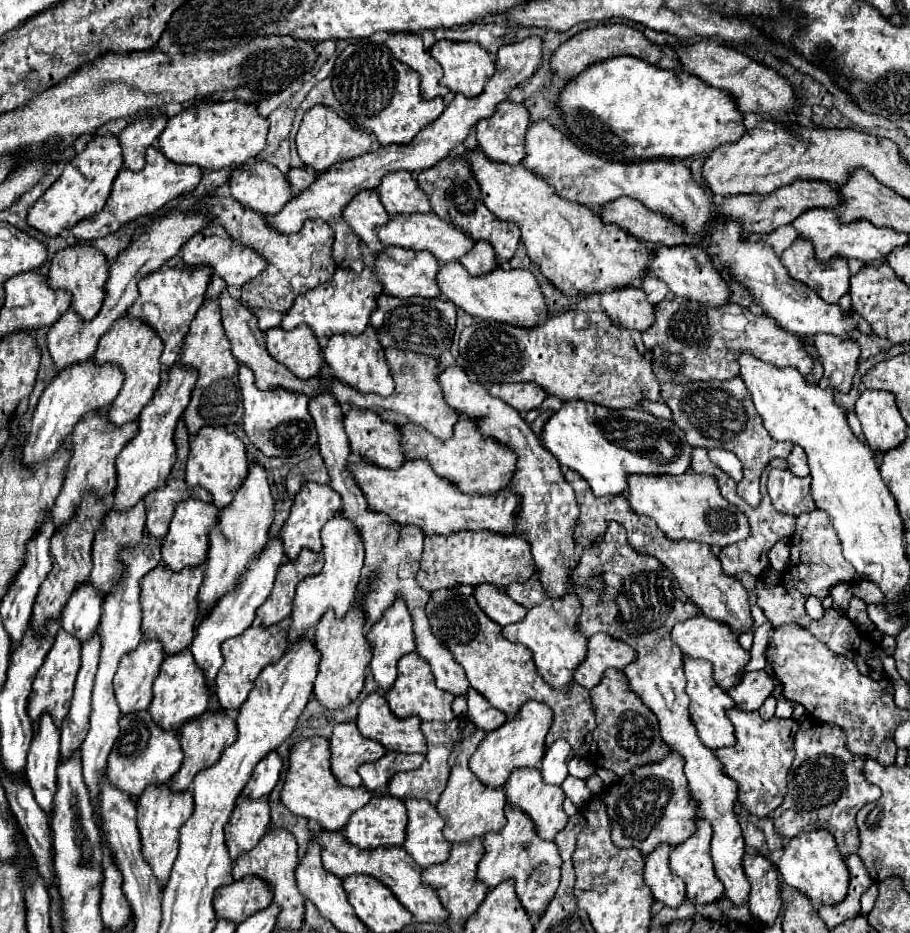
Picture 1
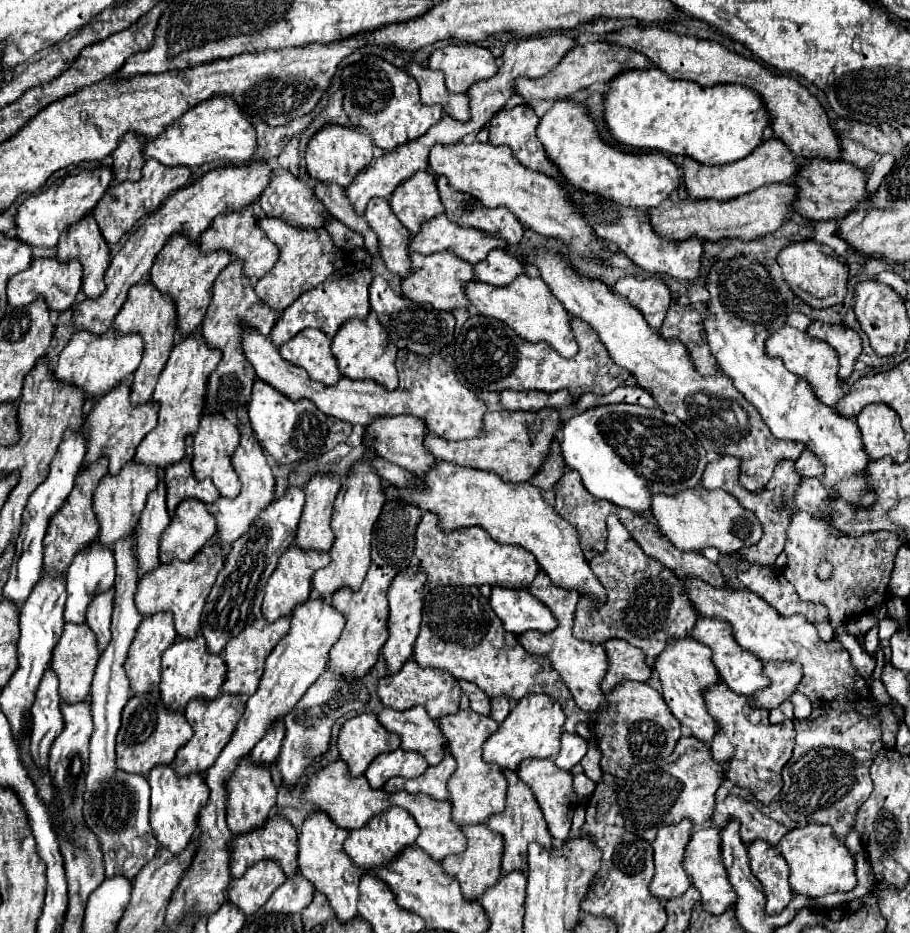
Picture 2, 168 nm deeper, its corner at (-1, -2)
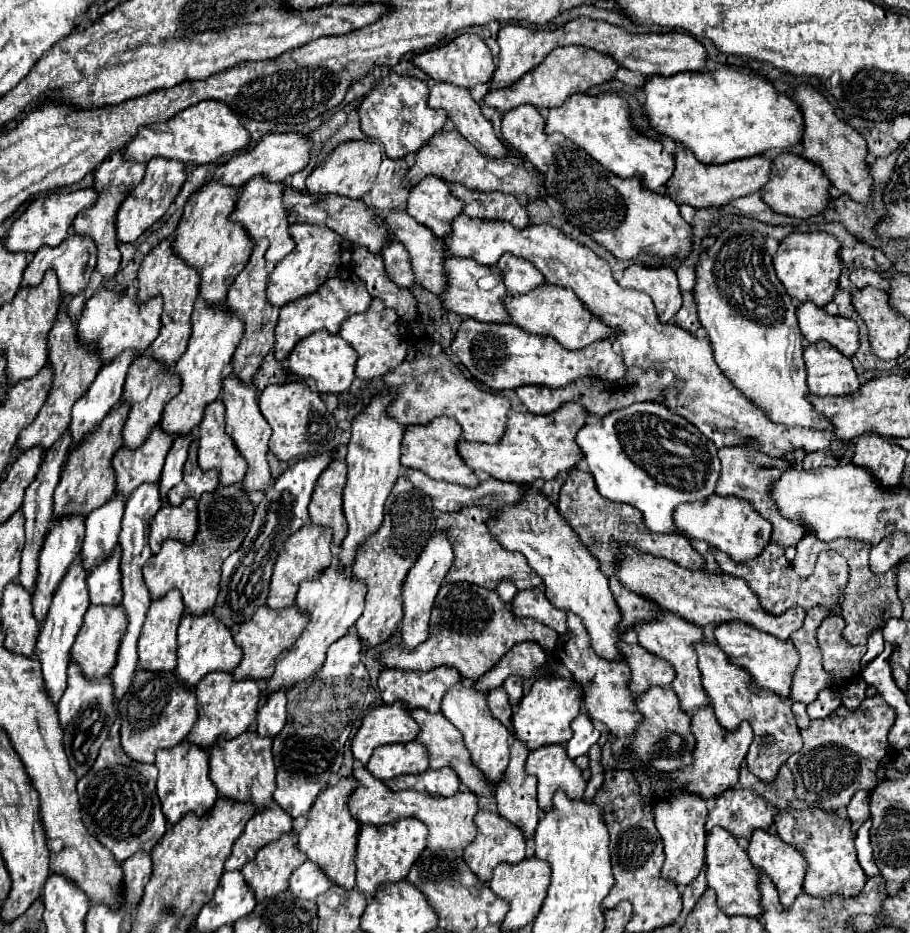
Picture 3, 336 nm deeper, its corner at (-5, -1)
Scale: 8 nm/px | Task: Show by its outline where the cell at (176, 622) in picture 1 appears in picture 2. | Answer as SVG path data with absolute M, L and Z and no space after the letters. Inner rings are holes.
M208 543L192 561L186 561L186 563L172 561L144 575L138 581L138 593L136 593L136 607L140 615L152 617L154 613L170 611L174 615L176 635L180 639L194 639L200 631L200 615L206 603L206 597L214 585L214 579L218 577L218 571L222 569L222 563L224 563L222 551L214 543Z

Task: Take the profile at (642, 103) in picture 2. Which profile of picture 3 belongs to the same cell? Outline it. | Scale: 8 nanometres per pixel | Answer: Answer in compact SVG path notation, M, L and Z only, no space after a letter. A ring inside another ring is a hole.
M720 66L714 72L652 76L642 90L646 92L644 110L652 128L690 148L704 164L724 164L770 150L786 150L802 142L804 118L798 104L756 72L744 74L732 66Z

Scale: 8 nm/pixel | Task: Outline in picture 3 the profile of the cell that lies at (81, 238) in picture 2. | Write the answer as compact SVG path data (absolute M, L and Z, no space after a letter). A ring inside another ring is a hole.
M112 152L94 172L94 190L98 192L96 204L90 206L88 210L82 210L74 218L72 230L76 234L90 236L98 246L96 270L102 274L104 280L110 280L120 266L120 250L118 250L118 240L116 240L116 212L118 212L120 204L126 200L126 194L130 194L130 190L134 190L134 186L138 186L142 182L144 170L146 170L146 164L128 162L122 158L122 152Z

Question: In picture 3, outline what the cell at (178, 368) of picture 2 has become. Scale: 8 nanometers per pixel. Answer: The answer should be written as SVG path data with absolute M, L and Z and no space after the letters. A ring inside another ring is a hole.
M196 304L192 312L192 336L188 348L172 368L182 380L182 390L178 396L174 396L174 400L166 404L166 410L162 414L162 430L172 436L188 434L200 424L204 408L220 394L224 366L230 364L232 354L244 334L244 322L238 320L238 316L232 314L224 304L218 308L220 310L210 310L210 306Z

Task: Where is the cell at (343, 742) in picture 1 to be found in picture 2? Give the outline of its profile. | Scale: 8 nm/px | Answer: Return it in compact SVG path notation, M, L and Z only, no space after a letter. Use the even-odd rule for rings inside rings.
M362 713L342 725L336 747L340 751L340 759L348 765L350 775L358 777L364 775L374 757L396 751L400 747L400 739L382 729L374 713Z

